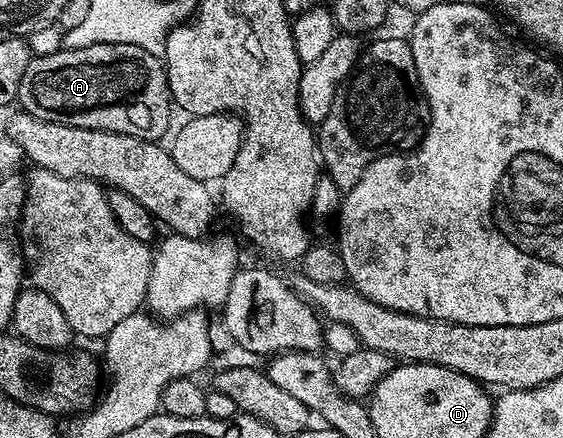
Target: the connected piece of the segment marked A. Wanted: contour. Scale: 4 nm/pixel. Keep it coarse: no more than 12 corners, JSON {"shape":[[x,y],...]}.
{"shape":[[64,47],[29,60],[17,103],[41,121],[159,141],[160,56]]}

